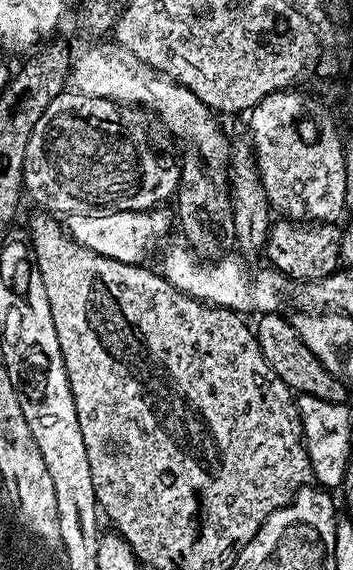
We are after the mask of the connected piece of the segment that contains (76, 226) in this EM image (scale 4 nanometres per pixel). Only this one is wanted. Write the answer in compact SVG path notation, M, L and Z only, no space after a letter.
M165 207L142 209L135 212L91 211L89 215L83 211L70 214L65 221L65 228L71 238L82 246L87 246L95 254L106 258L117 259L118 262L140 264L145 261L147 253L163 238L173 225L173 215Z

